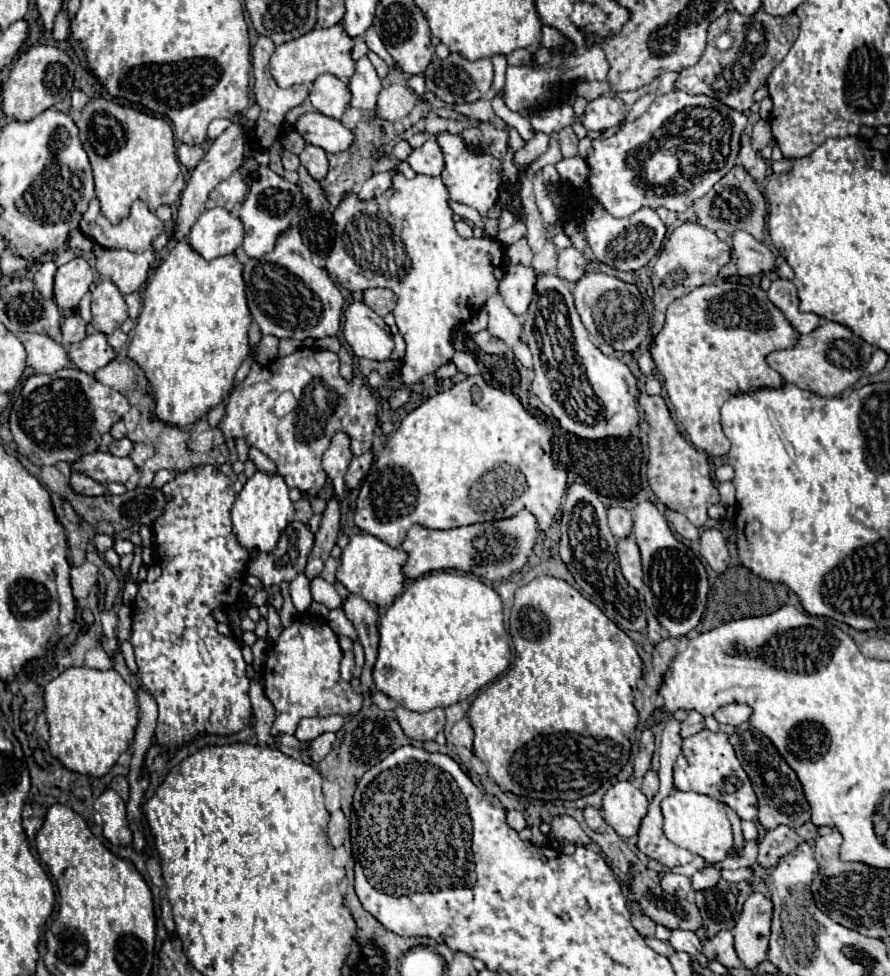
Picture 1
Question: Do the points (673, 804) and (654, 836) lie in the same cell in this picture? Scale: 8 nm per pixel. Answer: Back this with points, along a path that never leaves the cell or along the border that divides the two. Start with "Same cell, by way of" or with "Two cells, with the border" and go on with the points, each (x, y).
Two cells, with the border (663, 798), (660, 807), (664, 816), (664, 835), (674, 845), (687, 849), (695, 856)

